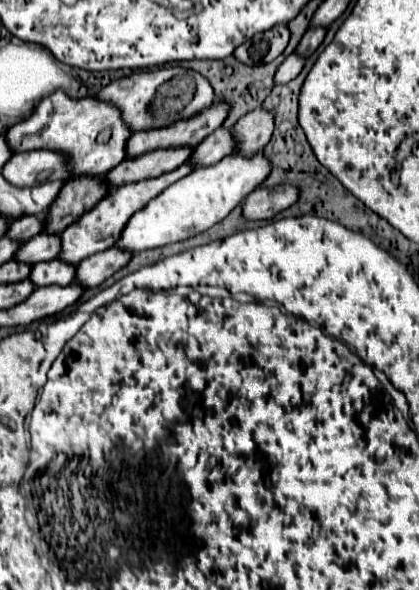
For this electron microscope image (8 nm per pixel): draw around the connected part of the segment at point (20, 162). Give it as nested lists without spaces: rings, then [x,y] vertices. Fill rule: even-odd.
[[[23,151],[19,155],[13,155],[3,165],[1,175],[15,187],[35,187],[47,181],[65,181],[71,171],[67,171],[67,159],[63,159],[61,155],[53,155],[53,151]]]

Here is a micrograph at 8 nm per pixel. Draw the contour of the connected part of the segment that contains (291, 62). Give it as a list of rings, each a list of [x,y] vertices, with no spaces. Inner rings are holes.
[[[289,55],[289,57],[279,65],[279,69],[275,71],[275,85],[283,85],[283,83],[291,81],[295,75],[299,75],[303,63],[305,63],[305,61],[299,59],[299,55]]]

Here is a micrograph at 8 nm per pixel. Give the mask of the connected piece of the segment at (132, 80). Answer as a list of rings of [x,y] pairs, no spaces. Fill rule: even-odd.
[[[161,67],[153,71],[137,71],[129,77],[117,79],[103,87],[95,99],[103,99],[119,109],[121,119],[127,123],[127,127],[135,131],[147,131],[147,129],[161,129],[169,127],[179,119],[189,119],[199,115],[201,111],[209,109],[215,101],[211,85],[203,75],[183,69],[183,67]]]

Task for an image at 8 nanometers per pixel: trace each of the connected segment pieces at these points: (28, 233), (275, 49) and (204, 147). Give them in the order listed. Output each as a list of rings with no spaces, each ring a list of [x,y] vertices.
[[[23,217],[23,219],[13,219],[7,227],[7,237],[13,241],[27,241],[43,231],[43,221],[39,217]]]
[[[279,25],[279,27],[273,27],[273,29],[265,31],[263,37],[269,41],[269,51],[267,51],[267,55],[263,57],[263,63],[269,63],[269,61],[273,61],[275,57],[279,57],[279,55],[283,53],[283,49],[287,47],[289,29],[287,29],[285,25]]]
[[[219,127],[217,131],[213,131],[211,135],[207,135],[207,139],[203,139],[203,143],[199,143],[197,147],[193,147],[193,153],[191,153],[191,157],[187,161],[195,169],[199,169],[199,167],[215,165],[223,157],[231,155],[231,135],[227,135],[227,131],[229,129]]]

